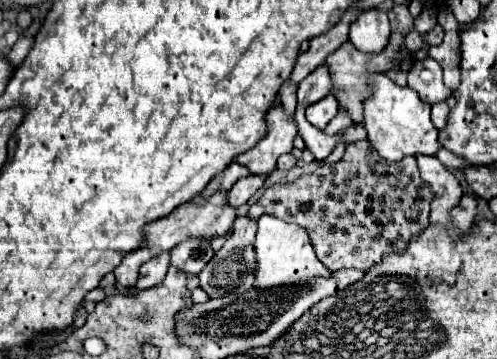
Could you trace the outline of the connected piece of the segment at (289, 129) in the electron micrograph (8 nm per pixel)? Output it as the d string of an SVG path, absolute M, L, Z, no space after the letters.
M278 108L278 112L274 110L268 112L266 126L268 126L266 136L252 150L238 154L234 158L238 164L246 166L250 174L258 176L274 172L276 160L292 150L292 140L296 136L296 124L292 118L286 120L286 116L282 116L282 108Z

